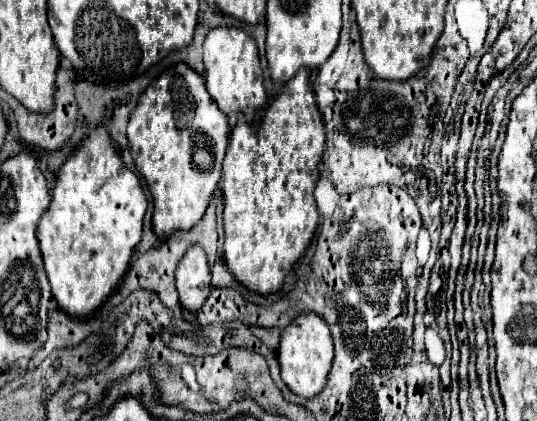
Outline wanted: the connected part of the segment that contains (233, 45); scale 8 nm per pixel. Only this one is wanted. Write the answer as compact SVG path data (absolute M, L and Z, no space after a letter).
M218 26L206 34L204 40L204 66L206 88L224 114L244 114L248 122L266 108L266 90L262 84L262 68L258 60L258 48L252 36L234 26Z

